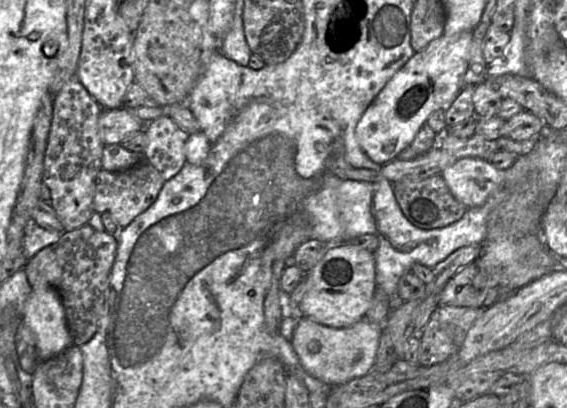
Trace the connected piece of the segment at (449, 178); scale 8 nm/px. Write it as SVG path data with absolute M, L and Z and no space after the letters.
M462 158L447 166L441 175L454 197L468 209L480 207L495 192L503 189L507 181L507 170L494 167L489 161L479 158Z

